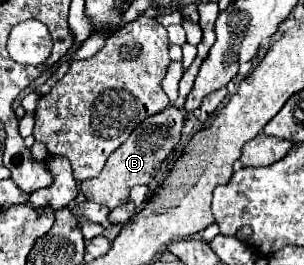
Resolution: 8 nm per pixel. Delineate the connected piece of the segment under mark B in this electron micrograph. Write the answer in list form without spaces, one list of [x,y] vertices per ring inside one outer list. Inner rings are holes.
[[[169,105],[163,113],[147,117],[131,135],[129,139],[107,159],[103,171],[81,183],[81,191],[89,201],[103,203],[109,209],[115,209],[119,203],[127,201],[127,195],[133,185],[149,185],[157,173],[157,169],[163,165],[163,161],[171,155],[173,147],[181,139],[183,129],[183,111]]]

